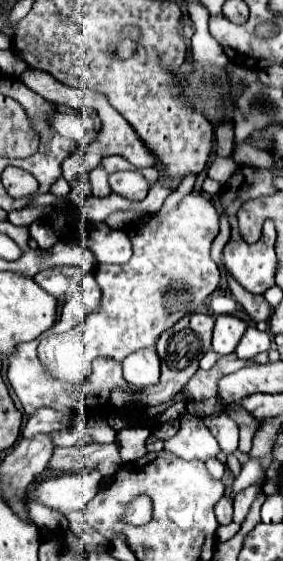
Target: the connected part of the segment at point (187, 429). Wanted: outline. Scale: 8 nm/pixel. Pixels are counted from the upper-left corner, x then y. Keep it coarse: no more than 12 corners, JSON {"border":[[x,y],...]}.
{"border":[[184,414],[164,442],[178,458],[216,458],[220,448],[204,422]]}

